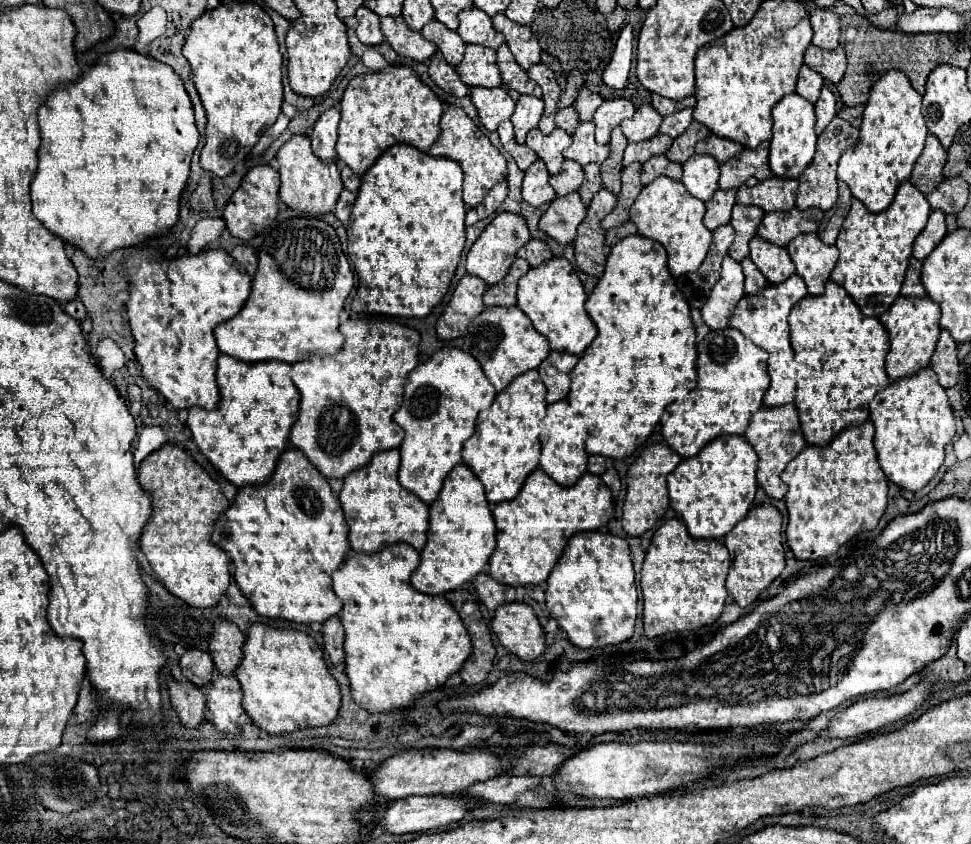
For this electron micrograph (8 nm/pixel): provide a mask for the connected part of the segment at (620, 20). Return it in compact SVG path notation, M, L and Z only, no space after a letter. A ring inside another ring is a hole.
M618 6L618 8L616 8L616 12L612 12L612 14L608 14L608 16L606 16L608 30L610 30L612 34L616 34L616 32L622 28L622 24L624 24L624 18L626 18L626 10L622 10L622 8Z

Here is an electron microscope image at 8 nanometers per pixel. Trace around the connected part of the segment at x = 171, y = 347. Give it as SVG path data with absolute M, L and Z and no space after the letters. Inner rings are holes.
M202 250L200 254L186 254L176 260L154 260L148 258L148 254L136 252L126 260L126 272L132 282L126 312L136 340L134 354L140 362L142 376L176 410L188 410L192 406L202 406L206 410L216 408L220 402L220 390L216 384L216 358L220 352L214 340L214 328L242 310L250 296L252 278L224 250Z

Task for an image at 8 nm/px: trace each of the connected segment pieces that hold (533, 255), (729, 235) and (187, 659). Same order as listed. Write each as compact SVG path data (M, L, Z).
M530 240L528 244L524 244L518 250L518 258L528 260L530 268L536 268L538 264L544 264L544 262L552 260L552 252L550 252L550 248L542 240Z
M731 224L716 228L714 240L712 240L712 246L710 246L710 252L706 256L706 264L708 266L718 266L722 262L722 256L728 254L728 248L730 248L734 238L735 231Z
M188 650L180 658L180 668L182 668L182 674L200 688L208 686L214 678L214 662L206 652L200 652L200 650Z

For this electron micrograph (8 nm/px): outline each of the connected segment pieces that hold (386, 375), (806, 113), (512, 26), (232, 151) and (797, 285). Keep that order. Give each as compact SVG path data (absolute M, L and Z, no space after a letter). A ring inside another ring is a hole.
M358 318L344 320L340 332L346 336L344 348L336 356L308 358L304 362L292 364L290 378L300 390L300 414L290 432L290 442L306 454L306 458L320 470L326 478L346 478L350 472L366 466L372 456L380 450L400 448L404 440L404 430L392 420L394 412L400 408L404 396L404 384L408 374L418 364L418 344L420 334L408 326L384 318Z
M788 94L772 108L772 118L774 136L770 140L770 170L778 178L798 178L804 172L804 168L812 162L816 152L814 106L798 94Z
M496 14L492 18L492 22L494 22L494 28L506 36L506 44L512 50L512 54L522 70L540 62L542 50L538 46L538 40L534 38L530 26L516 24L516 22L508 20L504 14Z
M220 4L214 10L206 10L192 22L182 54L190 62L190 78L208 116L206 144L200 154L200 166L224 178L250 154L264 130L276 122L282 108L282 54L278 50L274 24L256 4Z
M792 274L786 282L782 284L774 284L774 286L768 286L764 288L764 292L756 294L756 296L744 296L744 300L740 300L740 304L736 306L732 318L730 318L730 326L740 330L746 338L750 338L756 346L764 348L770 358L768 358L768 374L770 374L770 388L764 396L764 406L782 406L782 404L790 404L794 402L794 394L796 394L796 388L798 388L798 362L794 362L794 352L792 352L792 346L790 346L790 332L788 332L788 314L792 310L794 304L798 304L804 296L808 294L806 290L806 284L804 280L798 276L798 274Z

